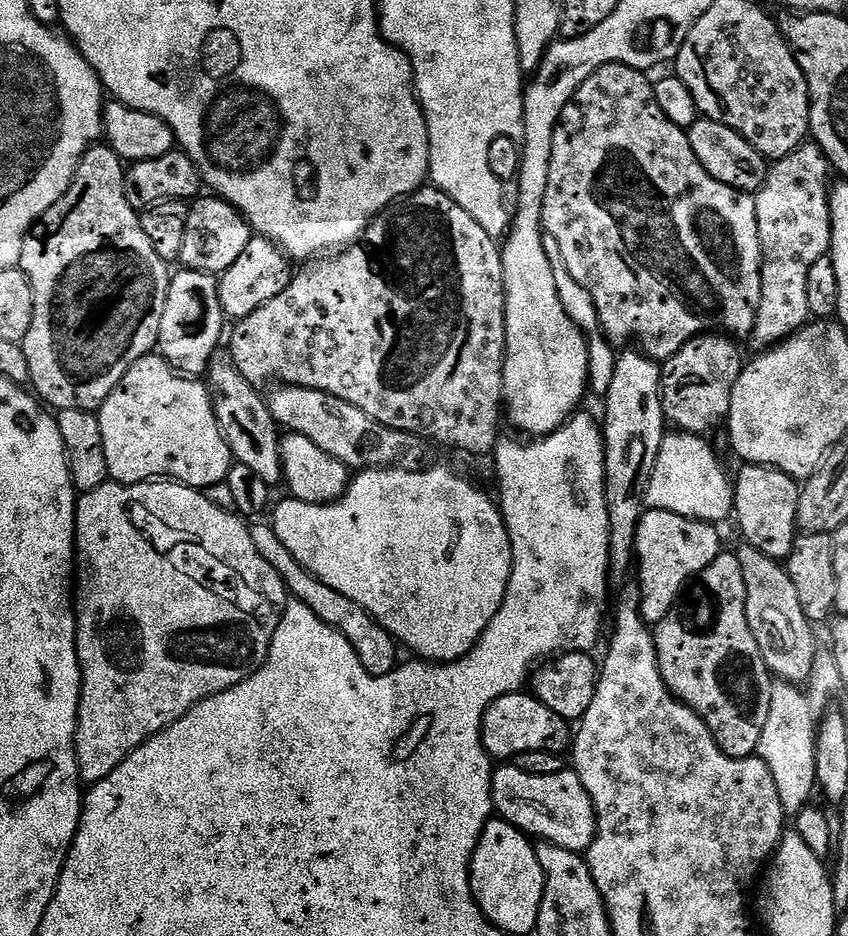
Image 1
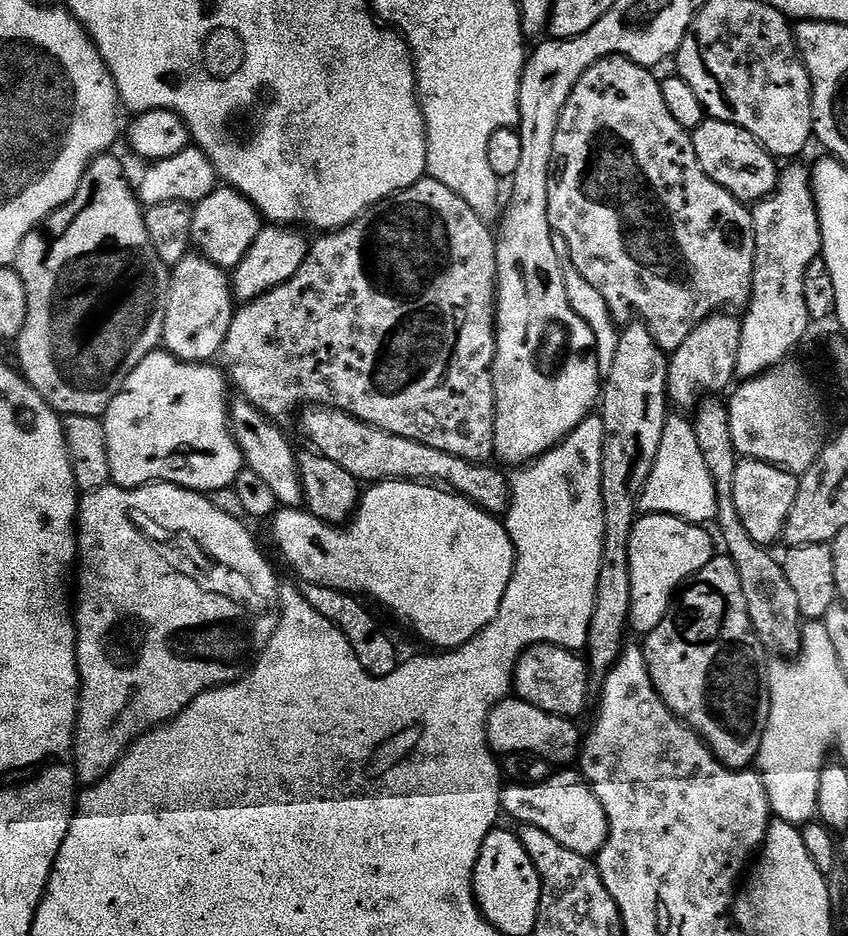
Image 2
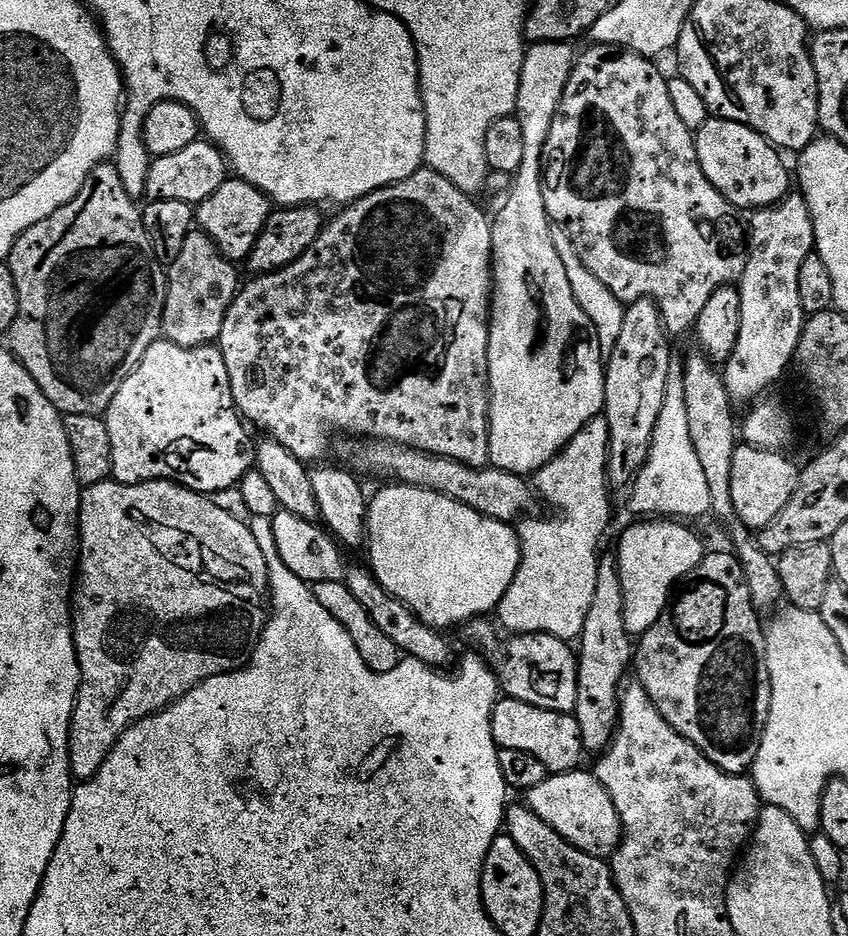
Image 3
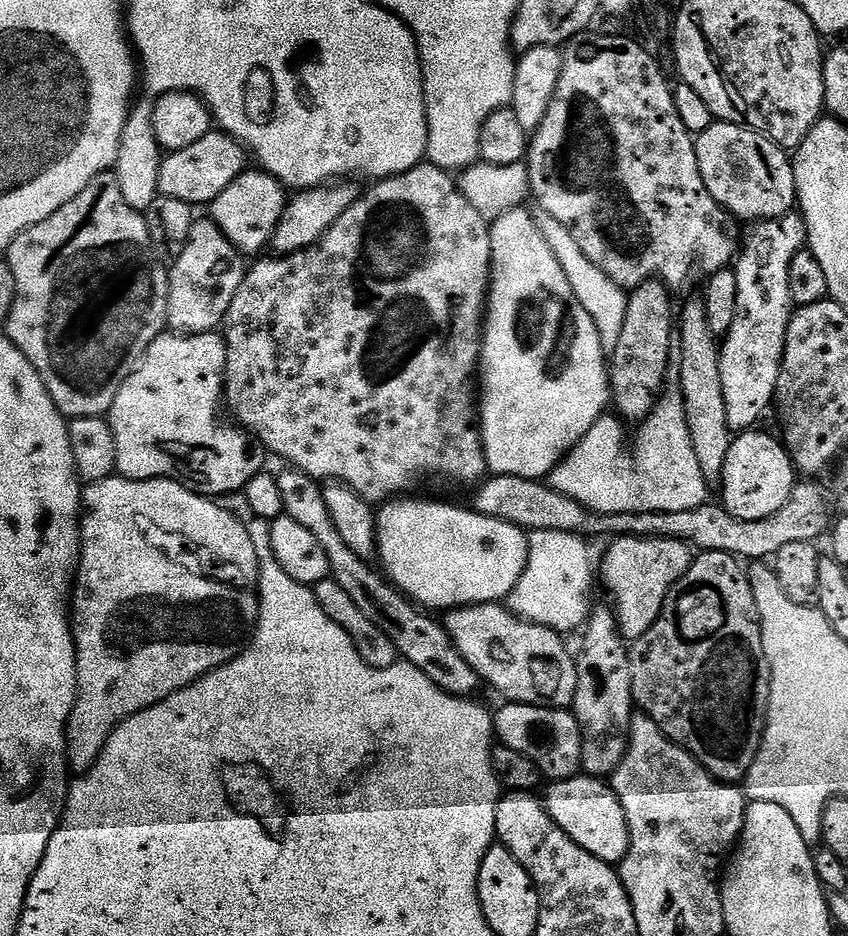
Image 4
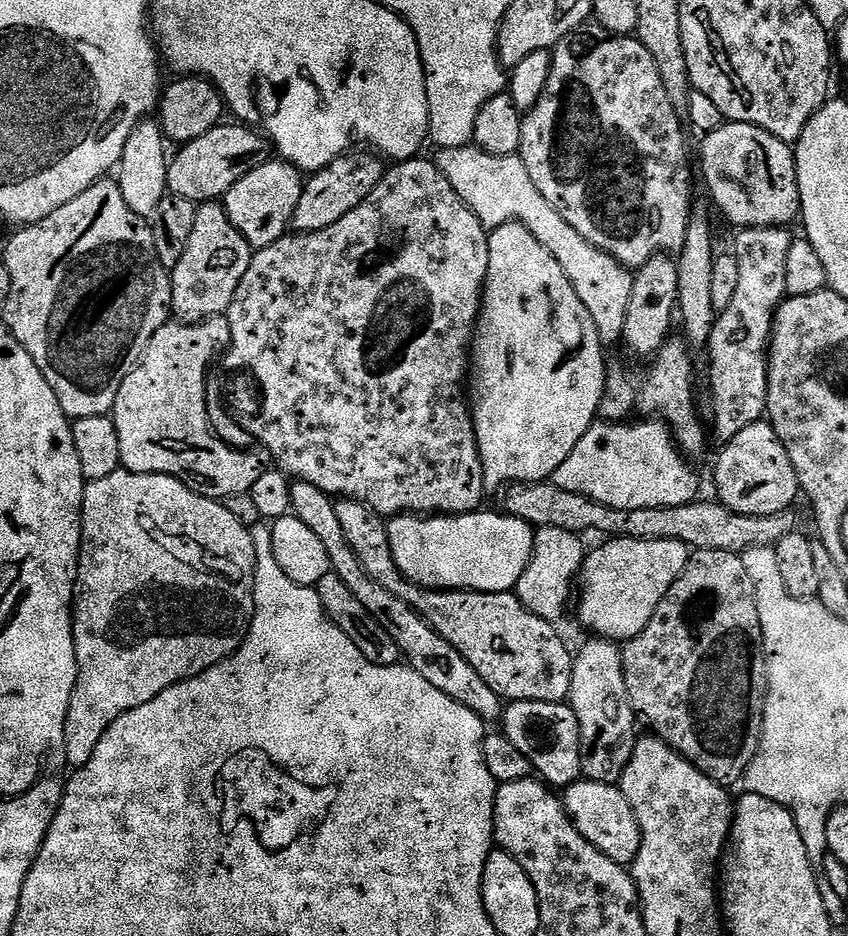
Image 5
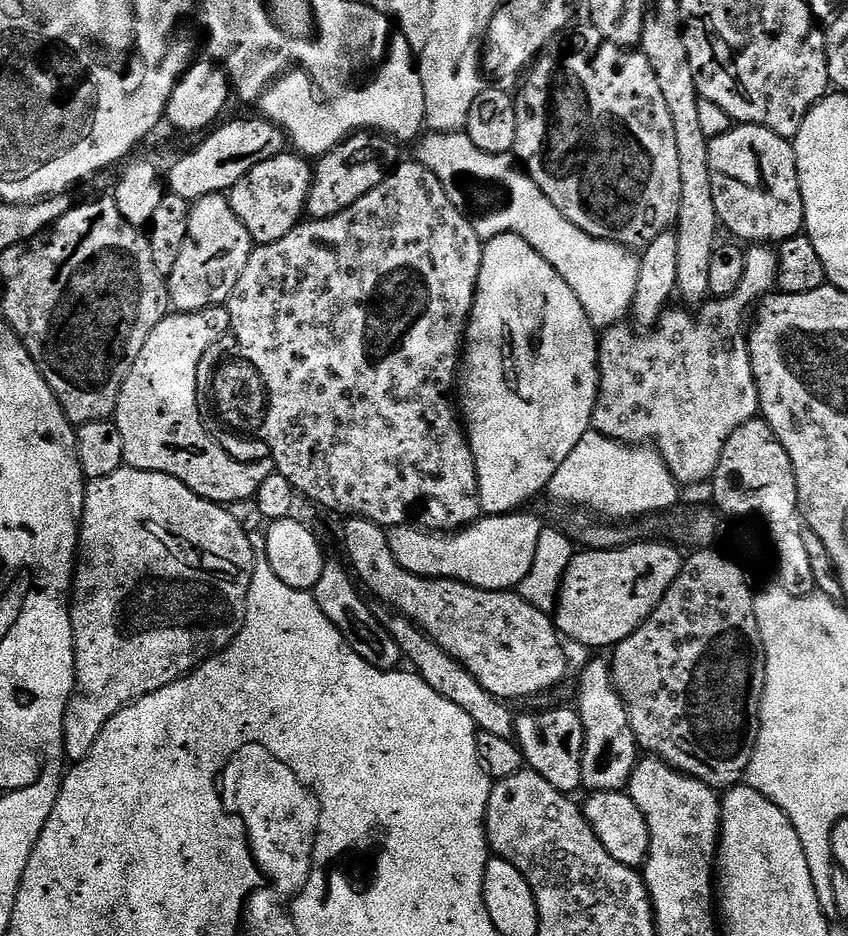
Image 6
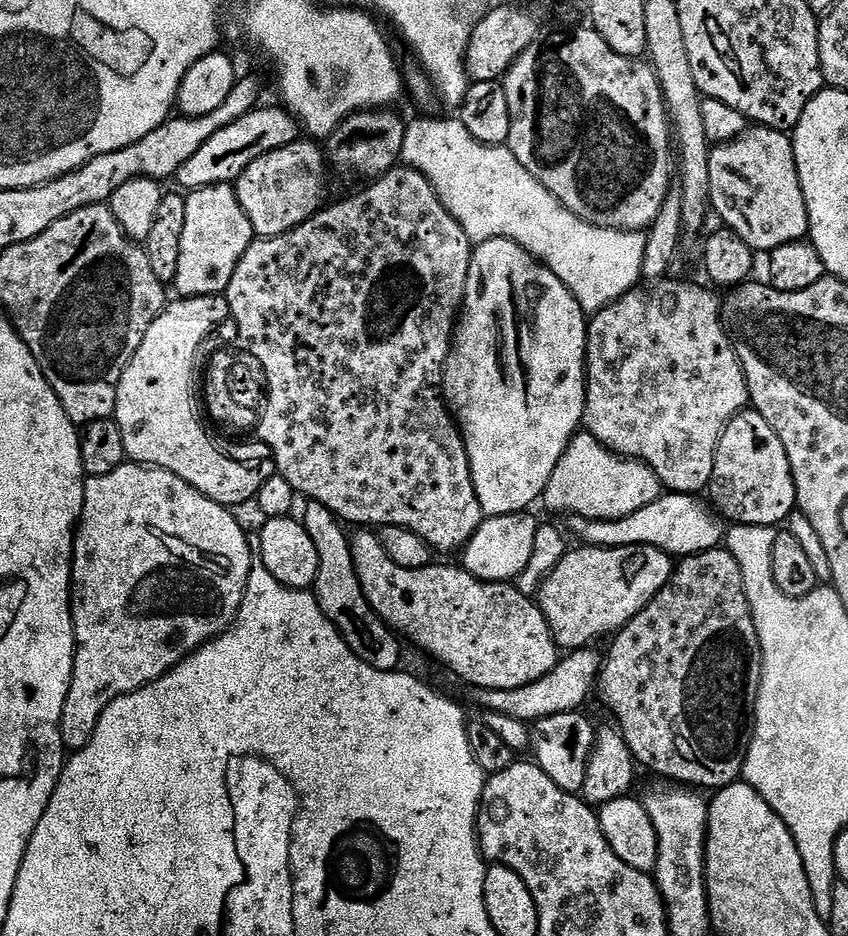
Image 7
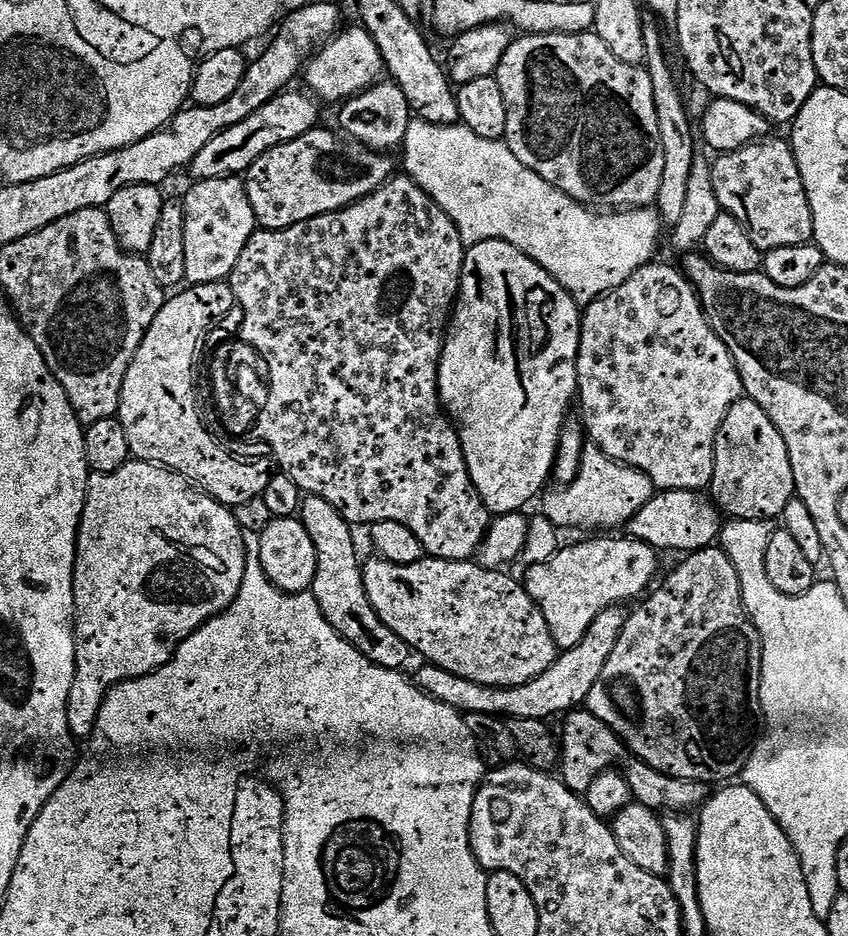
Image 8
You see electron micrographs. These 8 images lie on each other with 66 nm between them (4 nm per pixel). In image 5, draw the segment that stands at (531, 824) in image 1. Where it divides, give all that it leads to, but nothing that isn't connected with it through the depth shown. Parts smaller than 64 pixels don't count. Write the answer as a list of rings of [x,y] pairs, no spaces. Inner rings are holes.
[[[581,778],[563,789],[562,799],[564,809],[582,834],[582,838],[586,838],[586,842],[590,842],[616,864],[630,866],[635,862],[642,846],[642,834],[638,818],[630,802],[626,802],[626,794],[622,794],[619,786]]]

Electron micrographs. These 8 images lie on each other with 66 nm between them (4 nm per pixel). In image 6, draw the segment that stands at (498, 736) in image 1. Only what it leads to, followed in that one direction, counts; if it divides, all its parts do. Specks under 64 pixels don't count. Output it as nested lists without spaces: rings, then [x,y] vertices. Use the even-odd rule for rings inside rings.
[[[575,707],[552,708],[549,712],[528,712],[525,716],[517,715],[514,720],[514,739],[520,746],[520,753],[524,755],[525,765],[542,778],[546,778],[546,782],[550,782],[550,786],[554,786],[565,794],[575,793],[575,788],[581,787],[580,771],[582,770],[582,750],[584,749],[584,727]]]

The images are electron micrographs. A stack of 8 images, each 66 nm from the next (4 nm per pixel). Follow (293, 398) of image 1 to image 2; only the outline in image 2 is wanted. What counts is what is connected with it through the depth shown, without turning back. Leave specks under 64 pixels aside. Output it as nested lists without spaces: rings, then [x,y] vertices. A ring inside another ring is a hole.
[[[328,404],[305,407],[299,416],[300,428],[312,443],[309,445],[321,456],[330,458],[330,462],[338,462],[338,466],[342,466],[342,470],[349,472],[357,482],[427,482],[433,486],[443,486],[457,496],[465,496],[472,504],[477,504],[484,511],[493,514],[503,513],[510,503],[509,477],[503,476],[498,469],[491,468],[491,463],[458,458],[454,454],[434,450],[434,446],[390,434],[354,418],[341,408],[331,408]]]

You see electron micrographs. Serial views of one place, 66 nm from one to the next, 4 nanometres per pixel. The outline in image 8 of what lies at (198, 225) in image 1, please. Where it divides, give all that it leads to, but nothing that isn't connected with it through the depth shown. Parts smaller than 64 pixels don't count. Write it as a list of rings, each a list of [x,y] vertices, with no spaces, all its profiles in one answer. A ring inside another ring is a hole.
[[[324,127],[311,128],[306,134],[302,134],[302,138],[294,138],[289,144],[274,146],[274,150],[262,154],[262,158],[255,160],[248,168],[244,185],[250,198],[250,206],[254,206],[256,223],[261,229],[273,232],[295,224],[304,224],[310,218],[327,212],[341,212],[343,208],[349,208],[353,200],[369,196],[392,179],[394,169],[391,155],[373,152],[355,142],[345,142],[335,131],[332,133]]]

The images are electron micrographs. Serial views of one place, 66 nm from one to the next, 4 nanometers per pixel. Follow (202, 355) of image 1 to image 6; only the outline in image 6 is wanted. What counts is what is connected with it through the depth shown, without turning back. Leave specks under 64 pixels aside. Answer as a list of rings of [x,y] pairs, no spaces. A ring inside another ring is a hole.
[[[215,192],[191,201],[190,230],[174,270],[168,275],[168,299],[178,312],[204,312],[207,308],[227,305],[238,277],[246,270],[254,241],[238,222],[227,195]]]

